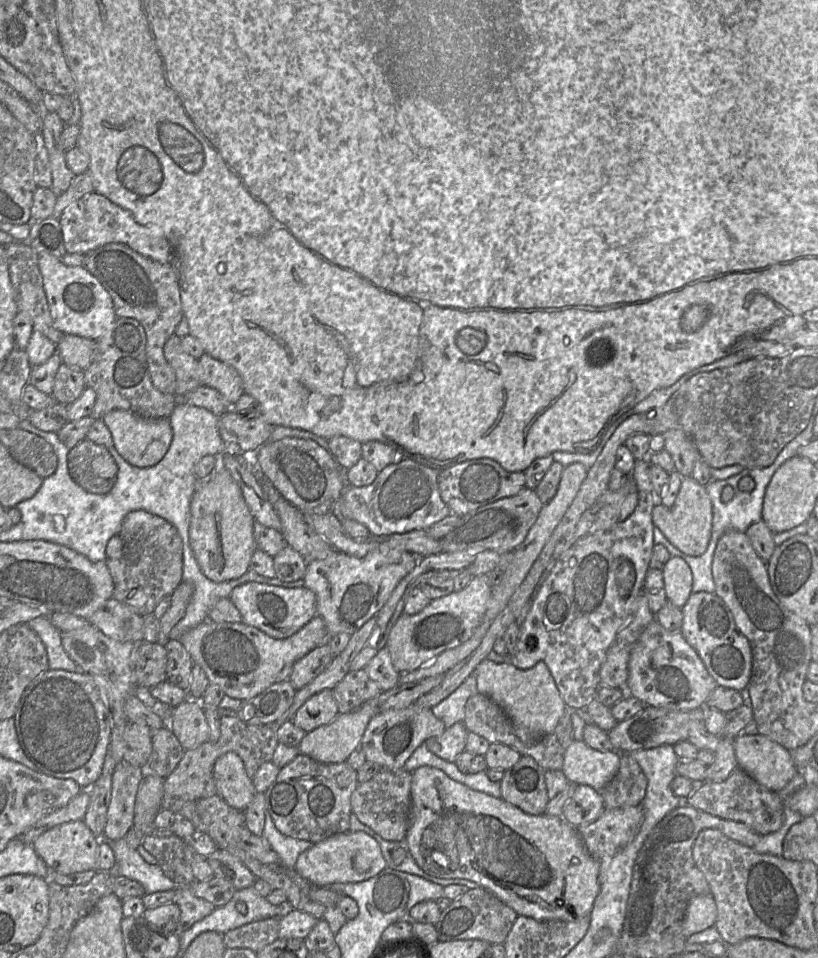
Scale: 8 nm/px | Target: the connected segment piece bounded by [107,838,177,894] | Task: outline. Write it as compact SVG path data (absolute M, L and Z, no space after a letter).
M124 838L107 842L114 850L119 875L138 881L144 887L146 894L173 890L177 886L164 875L158 864L147 863L137 849L128 846Z

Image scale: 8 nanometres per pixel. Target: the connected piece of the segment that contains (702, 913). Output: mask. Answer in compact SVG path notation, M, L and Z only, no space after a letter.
M711 893L694 896L686 908L683 935L687 938L714 926L716 918L717 907Z

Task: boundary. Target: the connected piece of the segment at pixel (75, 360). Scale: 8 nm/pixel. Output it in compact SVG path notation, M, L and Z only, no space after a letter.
M64 334L57 344L57 352L62 363L84 371L96 355L97 340Z

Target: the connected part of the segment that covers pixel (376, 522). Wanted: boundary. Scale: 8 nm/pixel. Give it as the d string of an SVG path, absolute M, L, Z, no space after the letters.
M405 458L400 463L386 466L373 483L368 486L347 486L336 502L333 514L340 520L351 519L365 525L371 536L389 536L413 530L427 530L433 524L451 514L451 509L442 500L438 485L439 471Z

